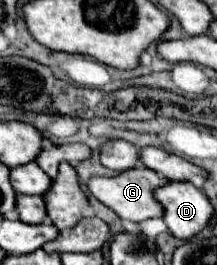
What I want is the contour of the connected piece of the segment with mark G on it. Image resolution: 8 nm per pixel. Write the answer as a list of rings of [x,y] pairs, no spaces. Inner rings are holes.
[[[135,166],[135,168],[127,170],[127,172],[119,172],[115,176],[111,176],[111,178],[105,178],[105,176],[89,178],[87,188],[101,204],[105,204],[109,210],[113,210],[119,218],[131,220],[131,222],[143,222],[143,220],[149,220],[149,218],[161,218],[163,216],[163,208],[155,200],[153,190],[157,186],[163,186],[165,182],[167,180],[159,178],[157,172],[153,172],[153,170],[145,168],[145,166]]]

